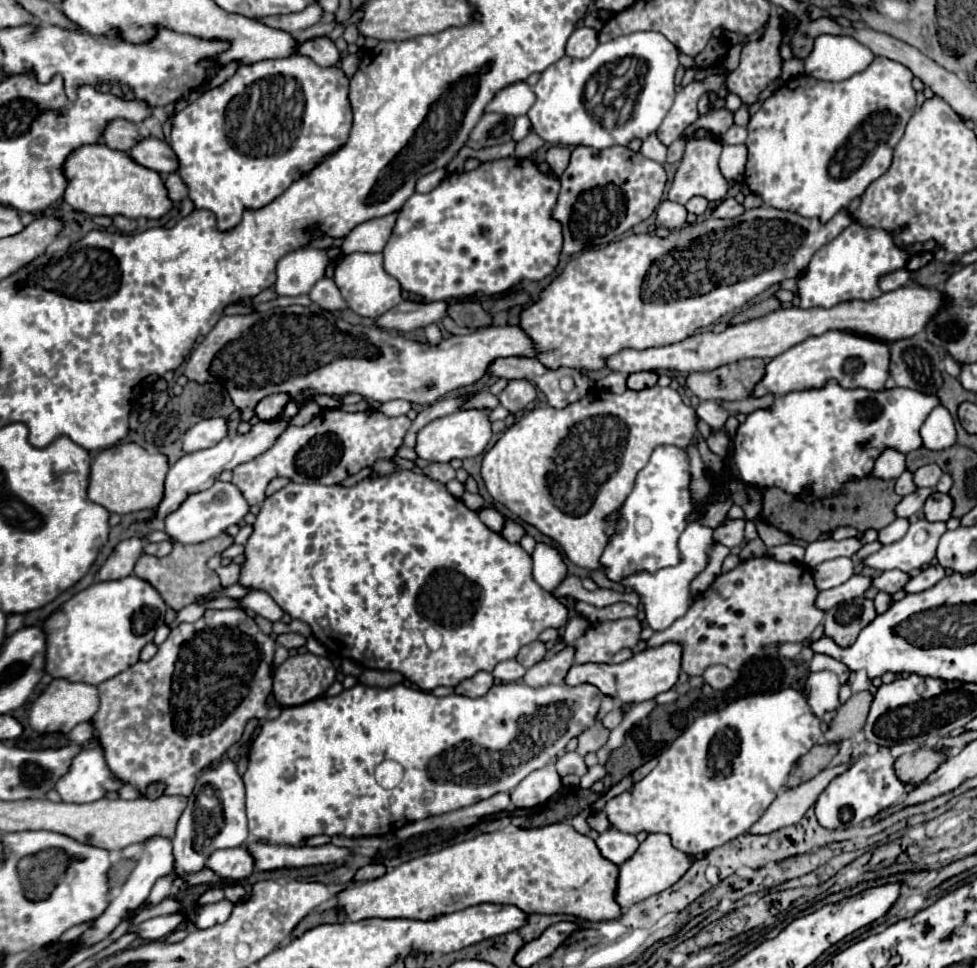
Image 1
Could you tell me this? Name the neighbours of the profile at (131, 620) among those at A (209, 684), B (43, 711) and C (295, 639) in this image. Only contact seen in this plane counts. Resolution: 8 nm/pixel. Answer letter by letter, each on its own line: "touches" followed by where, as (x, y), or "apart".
A: touches (119, 672)
B: touches (76, 681)
C: apart

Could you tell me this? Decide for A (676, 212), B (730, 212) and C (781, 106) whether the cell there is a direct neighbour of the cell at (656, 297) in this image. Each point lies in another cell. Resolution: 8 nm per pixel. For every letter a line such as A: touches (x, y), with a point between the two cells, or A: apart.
A: touches (678, 228)
B: touches (729, 218)
C: touches (785, 210)

